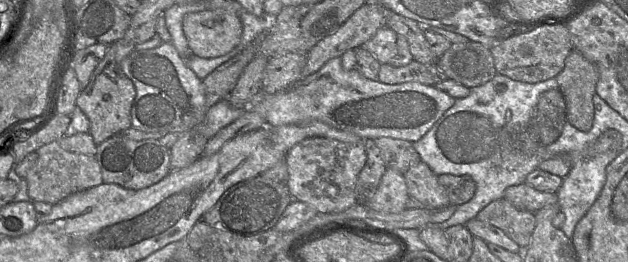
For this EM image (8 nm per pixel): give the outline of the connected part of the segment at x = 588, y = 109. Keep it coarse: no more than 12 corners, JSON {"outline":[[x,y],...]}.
{"outline":[[573,49],[556,79],[567,121],[589,131],[596,66]]}

